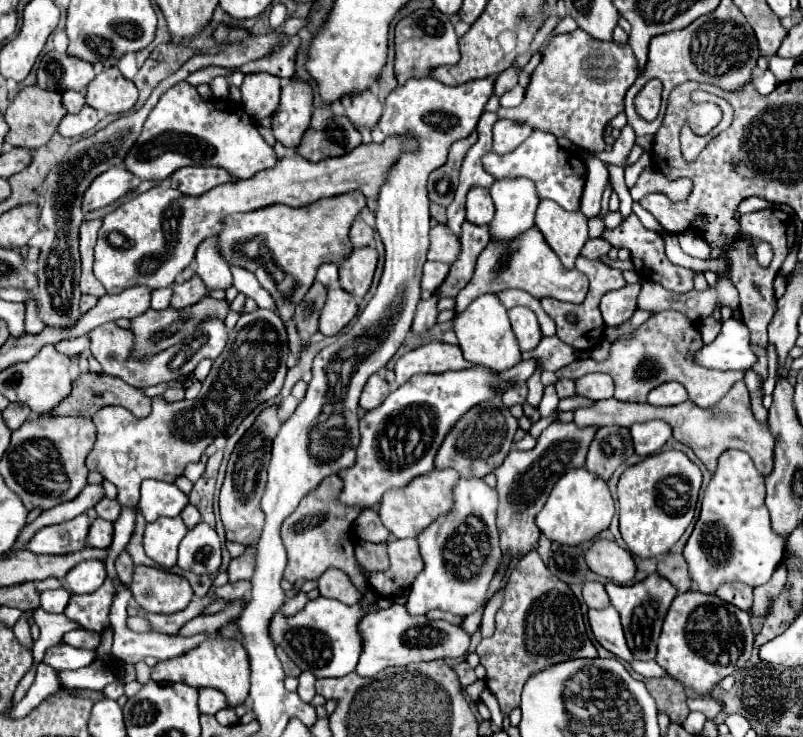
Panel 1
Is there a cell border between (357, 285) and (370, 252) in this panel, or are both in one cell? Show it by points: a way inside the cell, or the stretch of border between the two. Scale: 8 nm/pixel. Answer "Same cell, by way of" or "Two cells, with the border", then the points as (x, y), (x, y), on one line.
Same cell, by way of (363, 269)

